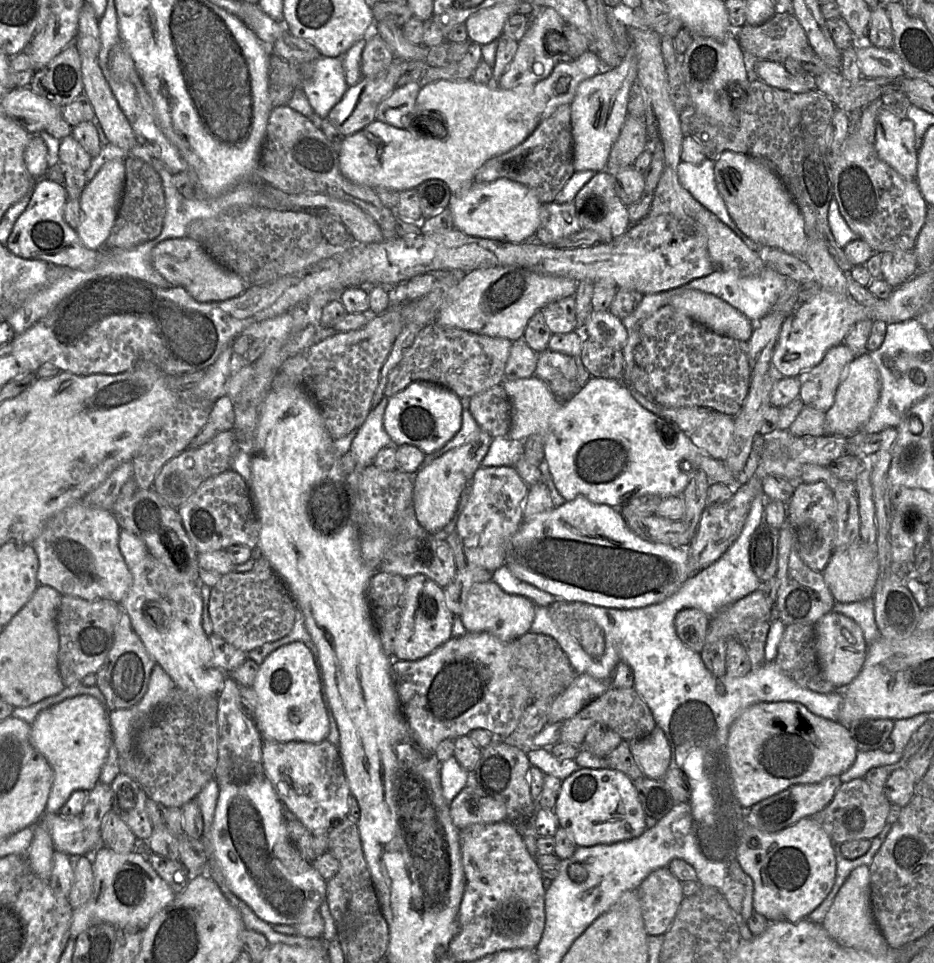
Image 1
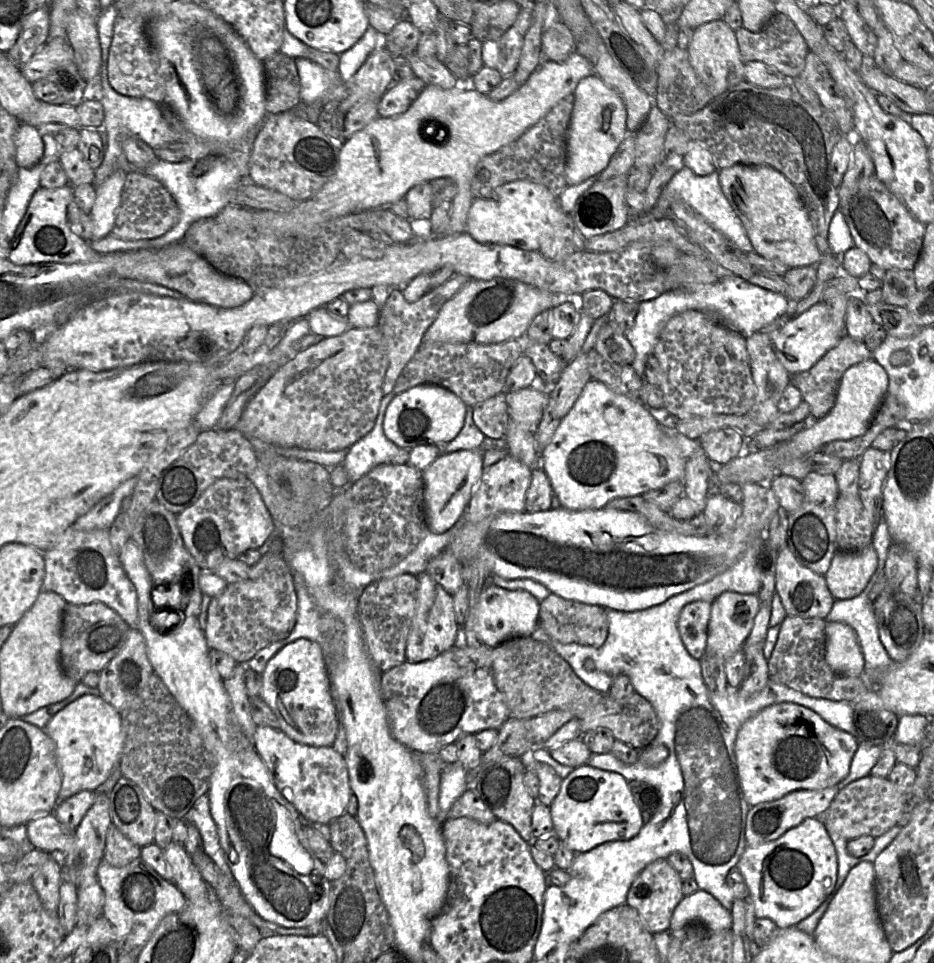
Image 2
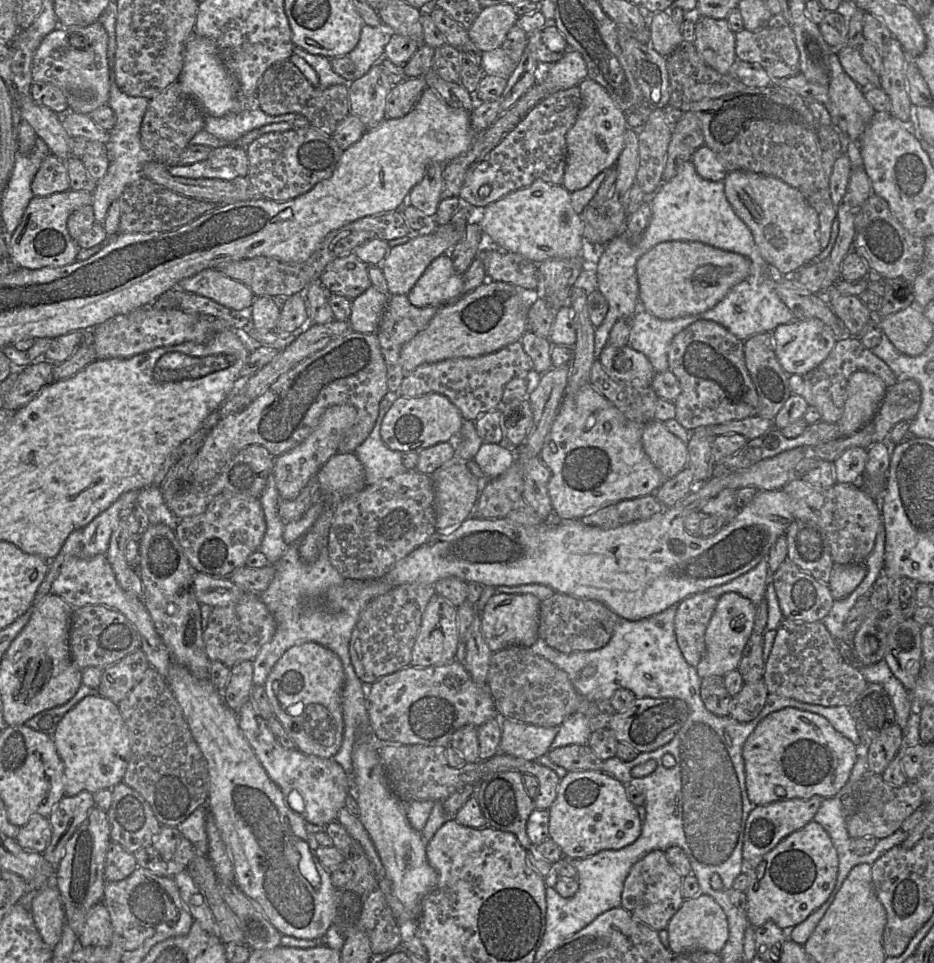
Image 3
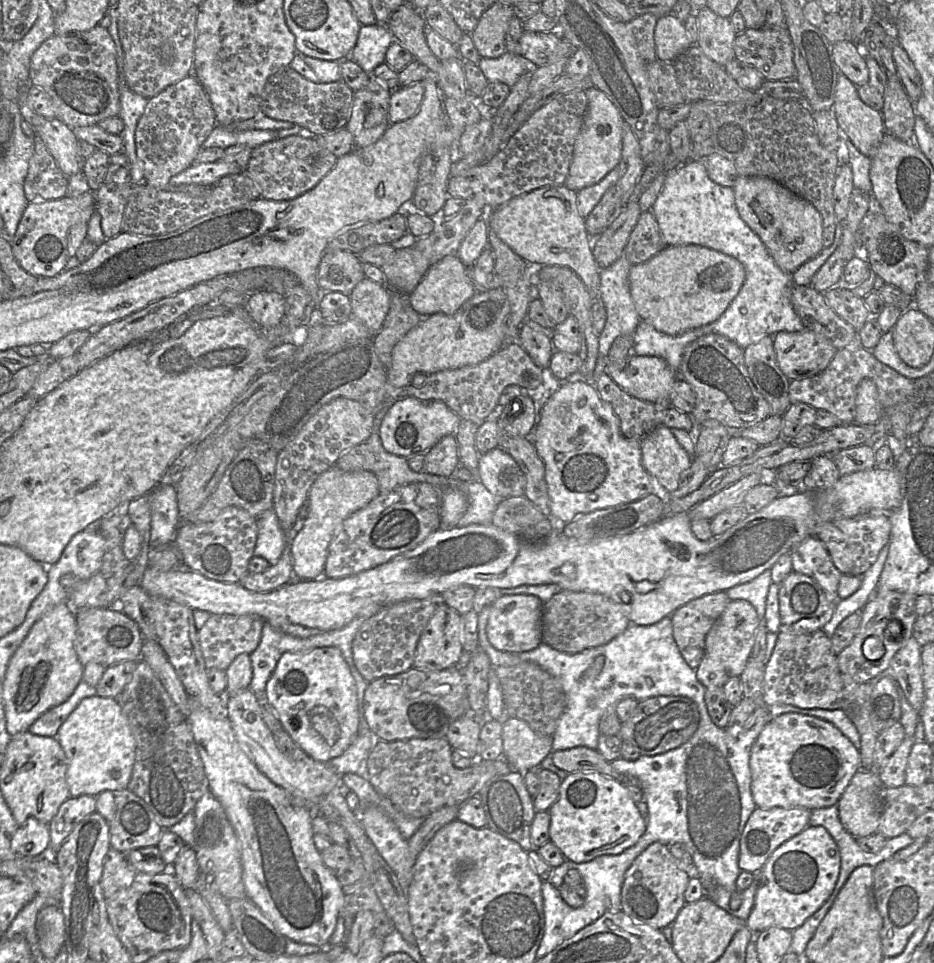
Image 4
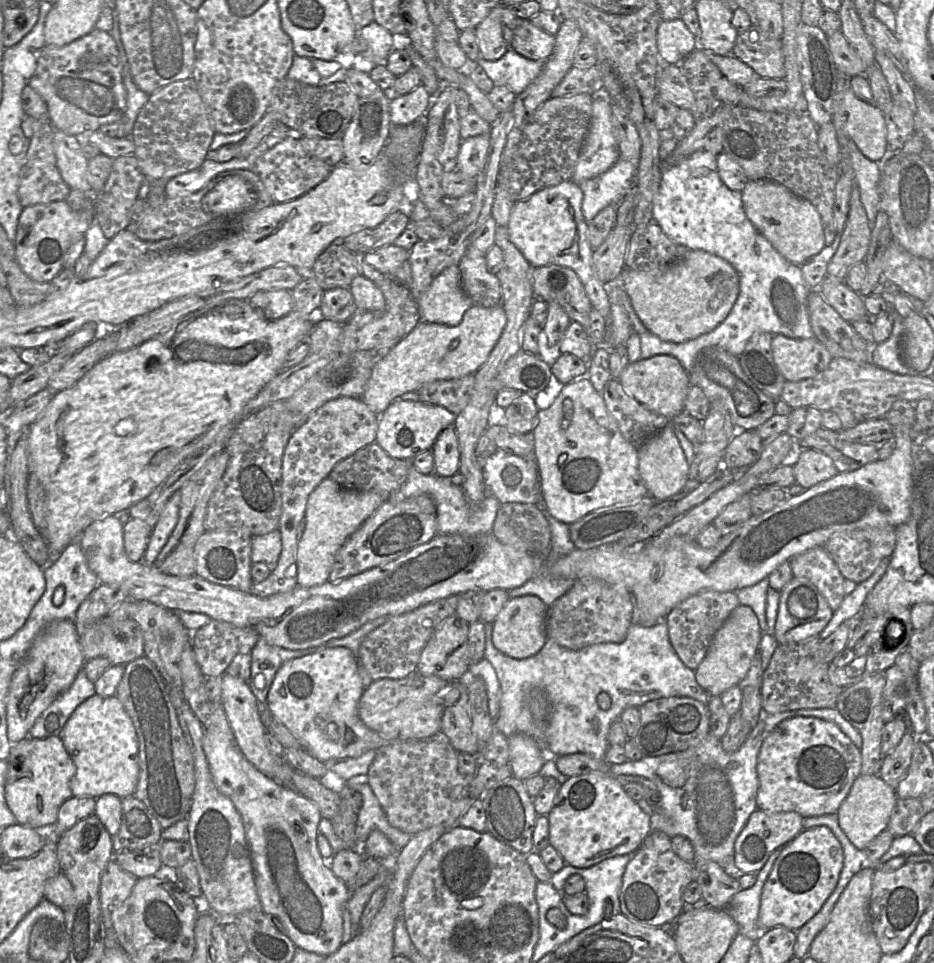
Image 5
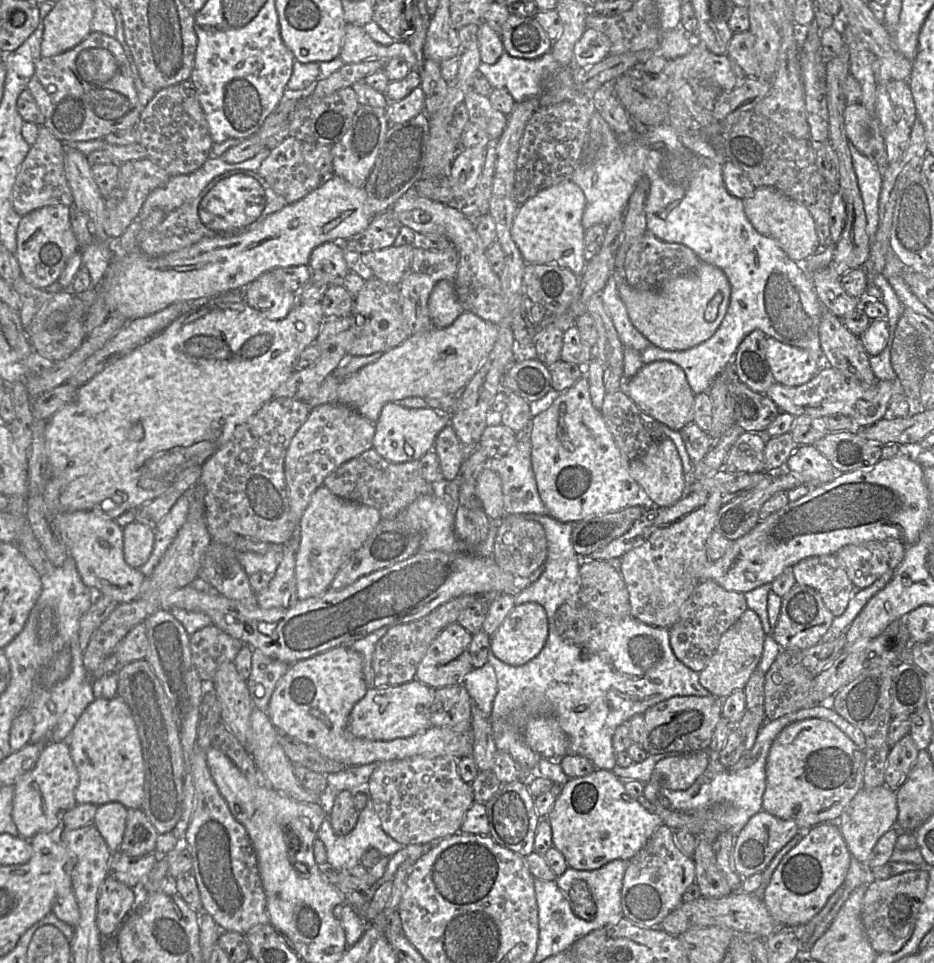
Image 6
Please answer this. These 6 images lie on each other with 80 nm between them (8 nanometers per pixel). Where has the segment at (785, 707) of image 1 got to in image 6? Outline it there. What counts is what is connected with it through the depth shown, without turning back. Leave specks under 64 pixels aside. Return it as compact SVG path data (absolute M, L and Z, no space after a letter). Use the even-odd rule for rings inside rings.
M805 719L784 727L771 744L766 759L766 787L762 810L785 820L794 821L800 832L822 823L838 821L843 809L864 787L865 755L833 723L822 719Z

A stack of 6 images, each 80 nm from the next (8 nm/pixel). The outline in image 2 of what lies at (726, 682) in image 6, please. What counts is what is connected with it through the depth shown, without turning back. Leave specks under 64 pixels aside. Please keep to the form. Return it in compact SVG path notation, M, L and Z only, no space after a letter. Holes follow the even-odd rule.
M726 591L719 595L712 603L708 624L707 654L717 654L724 660L735 652L742 650L743 645L754 626L755 617L760 608L758 595L740 594Z

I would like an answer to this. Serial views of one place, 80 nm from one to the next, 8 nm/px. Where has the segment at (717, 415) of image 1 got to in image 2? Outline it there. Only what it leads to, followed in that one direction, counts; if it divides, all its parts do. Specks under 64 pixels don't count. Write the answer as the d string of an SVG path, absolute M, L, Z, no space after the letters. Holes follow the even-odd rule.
M732 428L705 433L698 442L710 461L721 466L741 455L747 445L747 439Z

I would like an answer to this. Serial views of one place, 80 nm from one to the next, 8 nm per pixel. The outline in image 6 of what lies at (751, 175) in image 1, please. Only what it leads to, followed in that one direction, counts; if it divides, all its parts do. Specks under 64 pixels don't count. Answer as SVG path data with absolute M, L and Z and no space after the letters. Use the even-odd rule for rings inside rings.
M757 187L752 195L743 199L744 212L753 227L772 238L793 261L801 263L816 253L819 239L814 220L806 207L788 198L772 187Z

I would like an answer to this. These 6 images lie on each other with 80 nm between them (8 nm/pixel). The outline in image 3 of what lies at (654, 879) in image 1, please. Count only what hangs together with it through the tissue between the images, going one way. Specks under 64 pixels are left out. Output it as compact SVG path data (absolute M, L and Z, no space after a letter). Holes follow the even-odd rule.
M653 850L630 869L624 882L621 906L652 929L663 930L685 900L682 892L683 879L667 859L665 851Z

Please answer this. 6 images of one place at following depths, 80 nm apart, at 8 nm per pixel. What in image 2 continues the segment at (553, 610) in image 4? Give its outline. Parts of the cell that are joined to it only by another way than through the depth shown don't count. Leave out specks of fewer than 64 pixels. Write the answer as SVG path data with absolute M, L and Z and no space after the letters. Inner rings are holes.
M551 593L540 602L538 625L542 627L551 639L562 644L577 643L583 646L599 648L608 637L607 610L610 609L567 600Z

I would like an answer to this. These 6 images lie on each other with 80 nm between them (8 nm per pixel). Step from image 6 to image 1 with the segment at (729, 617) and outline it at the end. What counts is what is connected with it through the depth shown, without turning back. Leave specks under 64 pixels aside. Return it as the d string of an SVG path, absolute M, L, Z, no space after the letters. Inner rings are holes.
M697 608L682 609L674 619L676 633L688 648L700 653L705 643L709 620L710 617Z

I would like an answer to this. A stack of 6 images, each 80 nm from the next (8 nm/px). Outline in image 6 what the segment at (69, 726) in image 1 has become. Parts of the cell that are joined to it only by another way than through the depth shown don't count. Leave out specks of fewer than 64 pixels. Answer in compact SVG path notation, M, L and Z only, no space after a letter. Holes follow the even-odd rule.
M120 696L95 698L78 718L67 742L78 772L77 804L119 802L127 809L141 808L145 780L142 747L131 710Z

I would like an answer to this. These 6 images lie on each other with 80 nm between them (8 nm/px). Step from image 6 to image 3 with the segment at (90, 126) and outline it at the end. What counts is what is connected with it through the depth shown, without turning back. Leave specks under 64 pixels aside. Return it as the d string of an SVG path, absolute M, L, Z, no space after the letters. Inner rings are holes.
M100 21L85 27L58 27L50 32L36 50L31 67L34 82L50 83L58 87L66 97L68 110L74 113L88 115L102 105L108 105L110 90L110 69L107 59L108 36ZM73 37L83 44L79 48L70 43Z

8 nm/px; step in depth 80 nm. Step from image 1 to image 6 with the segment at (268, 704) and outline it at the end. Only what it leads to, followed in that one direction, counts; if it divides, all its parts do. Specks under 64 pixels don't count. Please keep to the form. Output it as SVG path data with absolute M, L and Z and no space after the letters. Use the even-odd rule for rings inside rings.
M341 645L293 663L278 681L267 715L281 734L310 745L323 756L347 767L415 756L452 756L455 759L471 756L474 742L471 729L458 733L447 727L432 725L415 735L388 741L353 735L348 728L349 715L367 690L363 656L350 645Z

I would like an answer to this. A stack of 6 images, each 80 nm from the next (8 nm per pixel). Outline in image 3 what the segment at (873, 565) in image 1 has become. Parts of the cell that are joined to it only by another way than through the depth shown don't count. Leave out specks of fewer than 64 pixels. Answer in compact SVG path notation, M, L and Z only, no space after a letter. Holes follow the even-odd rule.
M865 563L833 566L829 589L835 600L842 600L849 597L862 583L867 575Z

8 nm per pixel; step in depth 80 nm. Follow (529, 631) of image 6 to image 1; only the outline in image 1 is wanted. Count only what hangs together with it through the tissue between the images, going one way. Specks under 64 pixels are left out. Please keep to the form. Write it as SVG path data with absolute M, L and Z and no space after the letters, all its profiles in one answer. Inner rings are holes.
M492 580L474 583L460 619L467 632L487 632L505 643L513 641L530 631L536 605L528 598L504 592Z

